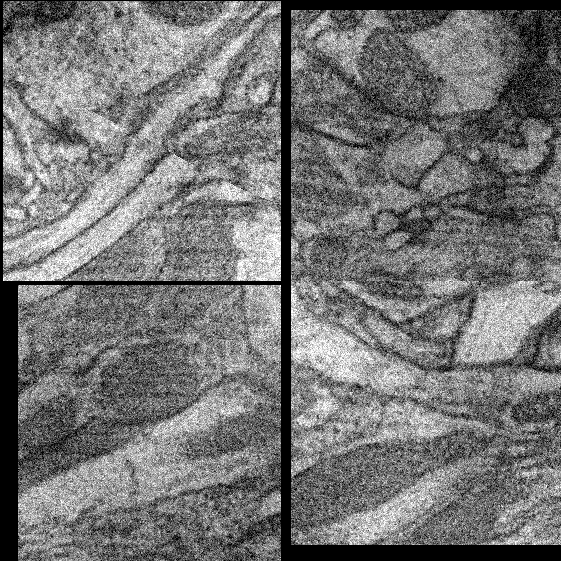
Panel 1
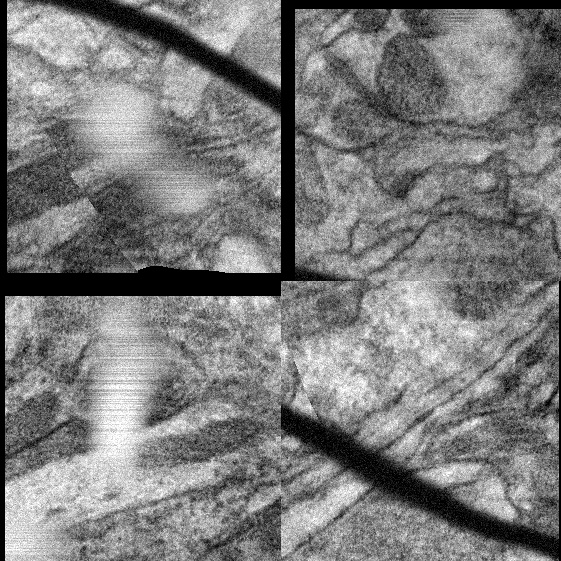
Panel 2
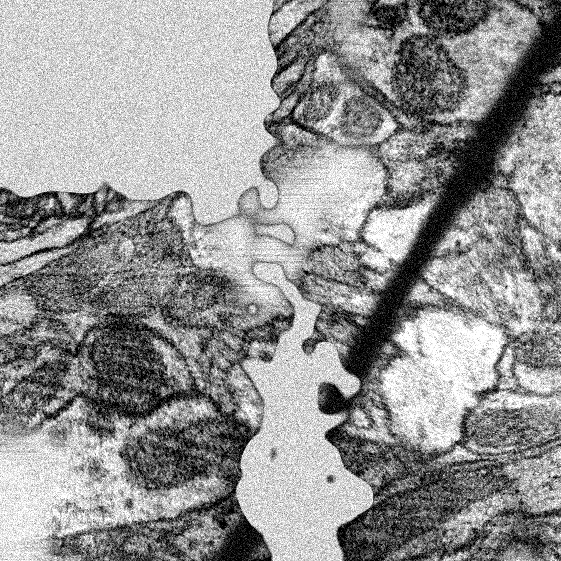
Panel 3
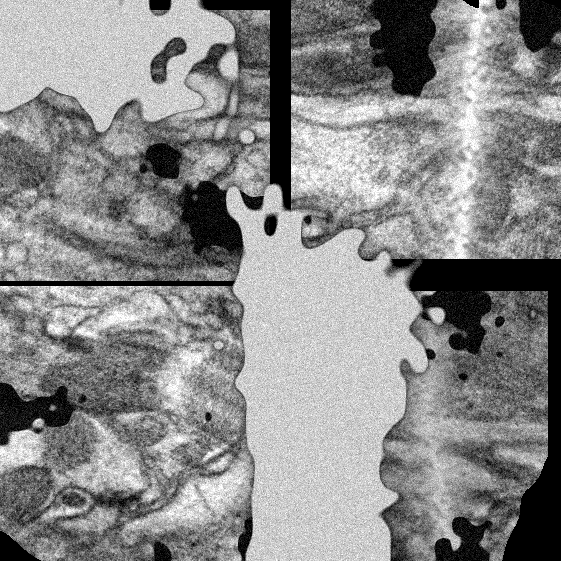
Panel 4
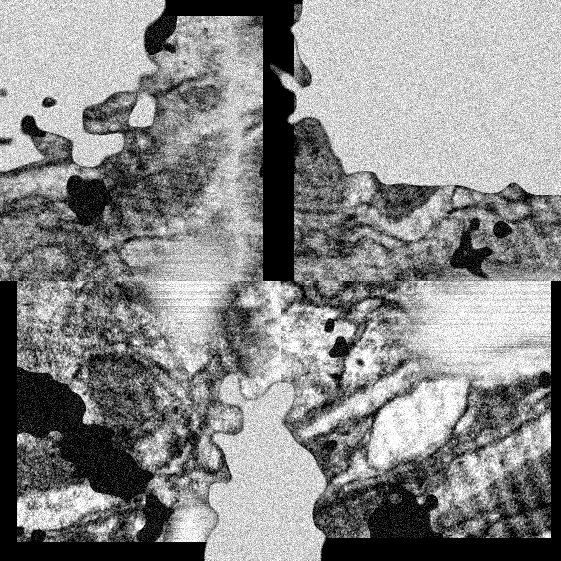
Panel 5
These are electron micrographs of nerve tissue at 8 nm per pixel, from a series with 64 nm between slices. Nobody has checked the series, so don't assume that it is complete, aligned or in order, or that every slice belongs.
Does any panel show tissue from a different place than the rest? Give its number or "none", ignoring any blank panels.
none

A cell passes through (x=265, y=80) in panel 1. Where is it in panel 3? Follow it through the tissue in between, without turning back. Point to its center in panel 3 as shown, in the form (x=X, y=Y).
(x=285, y=108)

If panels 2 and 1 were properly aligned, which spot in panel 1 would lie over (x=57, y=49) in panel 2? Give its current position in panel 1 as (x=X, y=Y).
(x=334, y=366)

